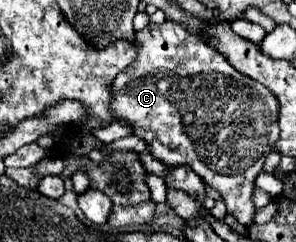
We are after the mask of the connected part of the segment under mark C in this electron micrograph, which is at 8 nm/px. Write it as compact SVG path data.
M164 22L160 26L150 24L134 32L134 46L138 50L136 62L126 66L112 82L112 116L114 120L134 126L134 134L140 138L156 138L160 144L148 144L150 154L164 162L168 168L190 166L206 186L218 190L226 202L228 214L240 224L248 226L254 220L252 190L254 178L264 166L266 156L274 150L280 128L278 128L278 100L260 82L238 74L228 60L212 46L202 42L198 34L188 32L176 22Z

